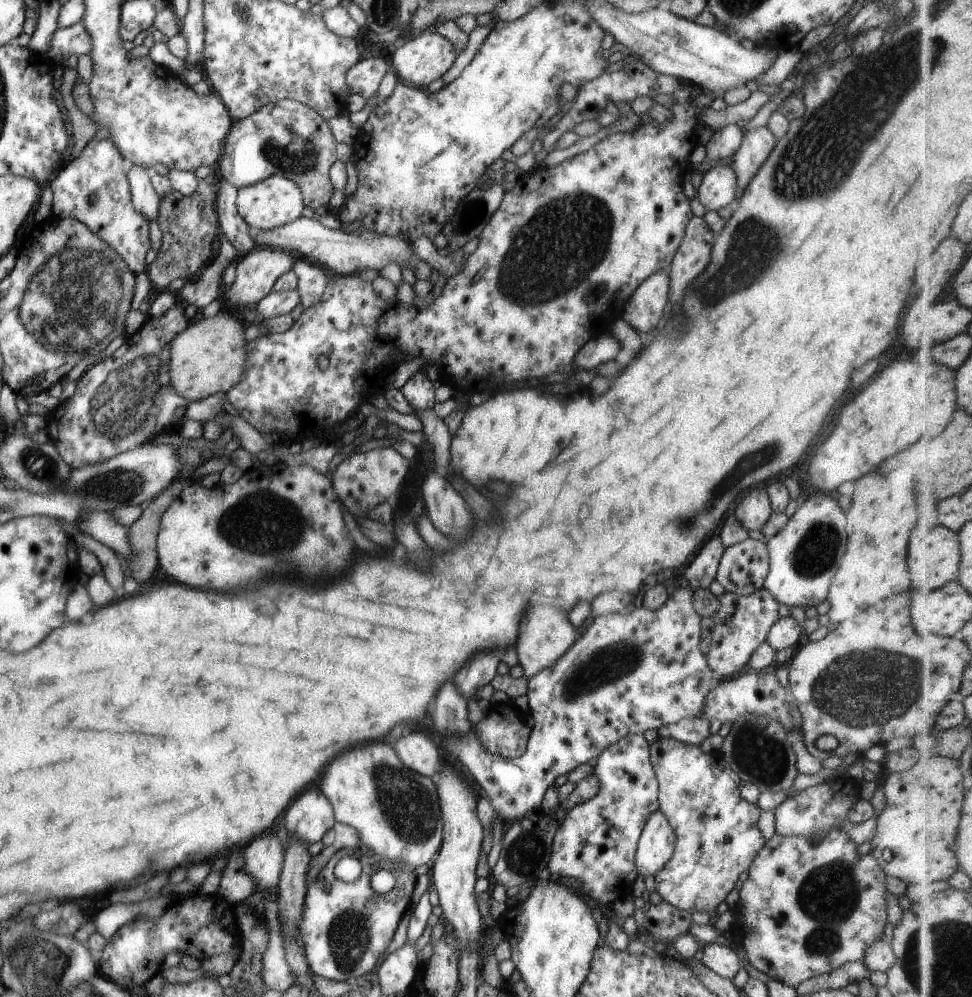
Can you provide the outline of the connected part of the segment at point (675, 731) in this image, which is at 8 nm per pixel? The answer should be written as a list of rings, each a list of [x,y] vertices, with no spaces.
[[[702,717],[683,718],[672,724],[657,728],[660,737],[670,737],[684,744],[700,746],[710,736],[709,722]]]

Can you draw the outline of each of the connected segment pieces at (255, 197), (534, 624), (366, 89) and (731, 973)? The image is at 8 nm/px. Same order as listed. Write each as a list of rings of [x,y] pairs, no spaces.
[[[270,175],[256,184],[239,188],[236,204],[239,215],[253,231],[271,231],[273,228],[291,223],[298,217],[302,217],[305,206],[300,187],[280,175]]]
[[[544,604],[530,606],[526,610],[524,620],[520,620],[520,636],[516,642],[516,652],[520,658],[520,664],[524,668],[526,679],[537,675],[543,668],[549,667],[555,660],[568,650],[568,646],[576,640],[576,630],[568,622],[564,612],[558,612],[554,608],[548,608]]]
[[[384,57],[360,59],[346,73],[346,82],[354,93],[368,100],[380,86],[382,77],[389,71],[388,61]]]
[[[716,943],[703,944],[702,948],[701,962],[718,976],[732,981],[741,968],[736,950],[731,945],[723,946]]]

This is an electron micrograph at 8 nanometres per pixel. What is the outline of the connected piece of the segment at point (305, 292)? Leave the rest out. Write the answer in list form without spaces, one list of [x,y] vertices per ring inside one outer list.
[[[296,257],[292,270],[298,275],[297,289],[303,308],[316,304],[321,299],[329,281],[326,269],[318,268],[318,266]]]

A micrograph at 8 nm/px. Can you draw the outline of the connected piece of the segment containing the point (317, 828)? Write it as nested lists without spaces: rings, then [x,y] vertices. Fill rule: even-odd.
[[[318,788],[302,792],[284,816],[284,826],[289,834],[310,845],[321,840],[336,821],[332,803]]]

